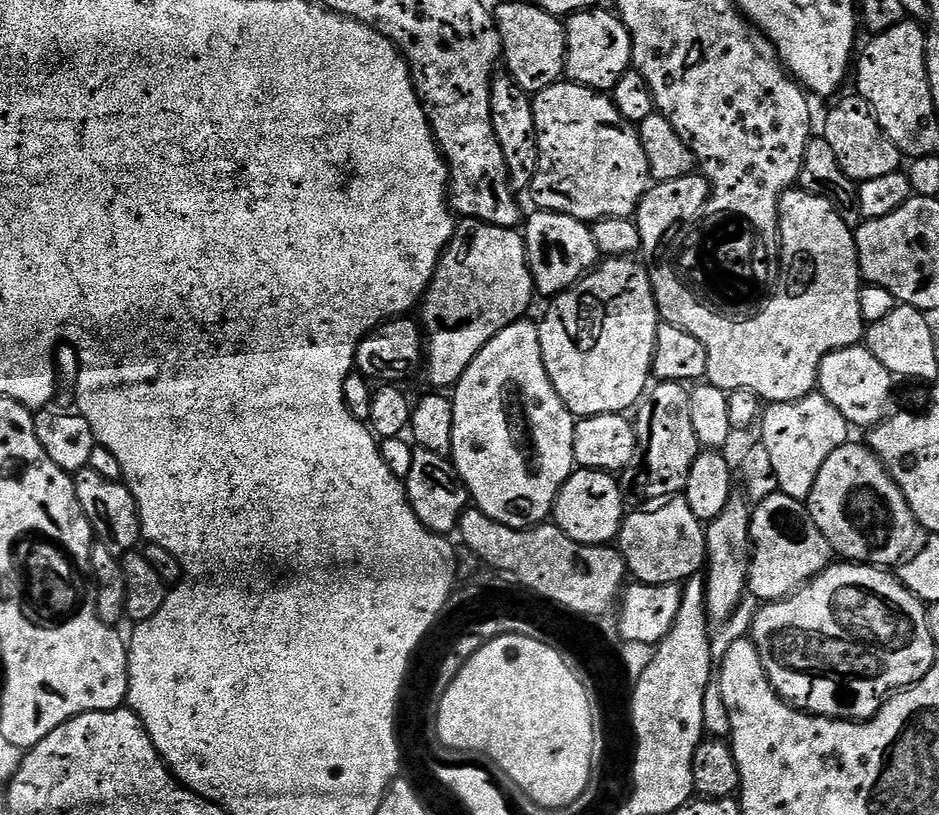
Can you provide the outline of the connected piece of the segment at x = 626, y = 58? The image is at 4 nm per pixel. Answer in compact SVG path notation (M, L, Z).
M597 6L587 12L573 12L567 17L568 53L564 70L571 83L608 94L632 68L632 43L619 15L612 10L603 12L602 8Z

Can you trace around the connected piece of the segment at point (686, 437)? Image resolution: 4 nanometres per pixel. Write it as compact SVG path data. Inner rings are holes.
M674 382L657 383L635 409L634 427L634 458L618 476L625 501L632 506L644 506L649 502L664 502L679 497L690 478L690 466L694 466L696 457L702 451L690 418L689 389Z

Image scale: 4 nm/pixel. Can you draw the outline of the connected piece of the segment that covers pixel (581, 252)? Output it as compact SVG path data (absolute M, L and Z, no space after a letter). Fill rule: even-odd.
M536 210L533 213L528 225L526 220L522 228L528 269L535 291L547 298L555 298L573 288L597 267L598 253L594 246L594 234L585 221L575 220L561 212Z

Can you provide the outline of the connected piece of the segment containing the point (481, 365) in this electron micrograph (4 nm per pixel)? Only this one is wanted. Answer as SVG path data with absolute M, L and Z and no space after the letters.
M528 318L506 326L466 366L450 396L454 410L454 438L451 461L468 487L471 503L492 520L508 528L527 530L553 515L556 495L576 468L574 430L577 417L558 398L542 362L540 330Z

